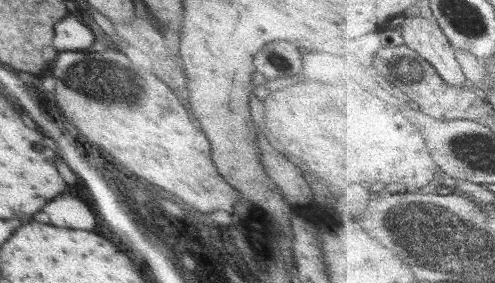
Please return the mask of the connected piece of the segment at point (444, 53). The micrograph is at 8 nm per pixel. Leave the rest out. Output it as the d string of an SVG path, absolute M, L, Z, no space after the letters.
M405 18L401 30L404 45L431 63L444 81L452 86L462 86L469 82L458 61L457 49L435 18Z

